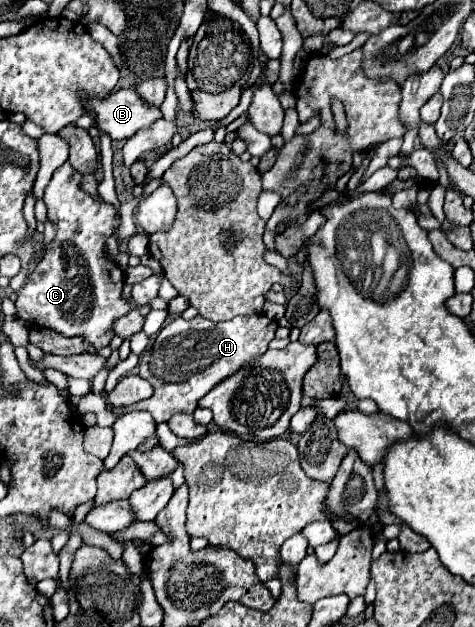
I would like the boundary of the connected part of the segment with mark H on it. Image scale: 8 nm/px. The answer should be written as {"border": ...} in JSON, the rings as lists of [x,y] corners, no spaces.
{"border":[[[265,314],[235,316],[233,320],[225,320],[225,322],[211,322],[203,316],[195,316],[193,320],[183,320],[183,318],[171,320],[161,328],[161,332],[157,334],[157,340],[153,342],[153,348],[149,348],[143,354],[141,366],[139,366],[139,376],[151,382],[151,386],[155,388],[155,394],[149,400],[123,408],[121,414],[131,410],[147,410],[153,416],[153,420],[159,424],[159,422],[167,422],[175,412],[193,412],[197,408],[199,398],[203,398],[209,390],[213,390],[223,378],[233,376],[239,368],[245,368],[249,362],[261,356],[267,344],[275,338],[276,330],[275,320],[269,320]]]}

